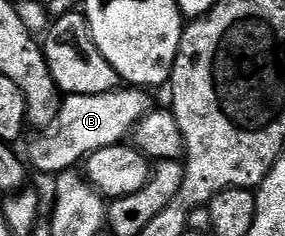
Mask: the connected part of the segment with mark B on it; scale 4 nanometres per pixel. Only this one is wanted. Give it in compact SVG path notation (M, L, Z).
M119 89L116 91L109 91L108 93L100 93L99 95L66 95L65 98L61 100L58 111L52 118L41 128L42 131L34 140L30 143L30 159L28 155L28 163L31 168L34 167L38 171L54 171L53 173L61 173L64 171L69 171L71 169L77 168L79 164L85 160L86 156L92 154L96 149L104 149L108 145L116 145L117 143L123 142L133 132L134 127L139 123L140 120L146 116L146 112L151 110L152 103L145 90L142 89Z

